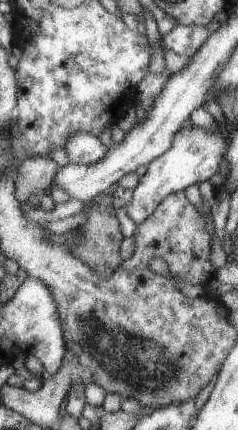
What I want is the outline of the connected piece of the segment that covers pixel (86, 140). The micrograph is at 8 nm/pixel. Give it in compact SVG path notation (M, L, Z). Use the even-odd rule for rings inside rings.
M77 132L67 142L65 150L70 163L89 166L103 160L105 154L111 150L111 144L103 144L95 134Z

